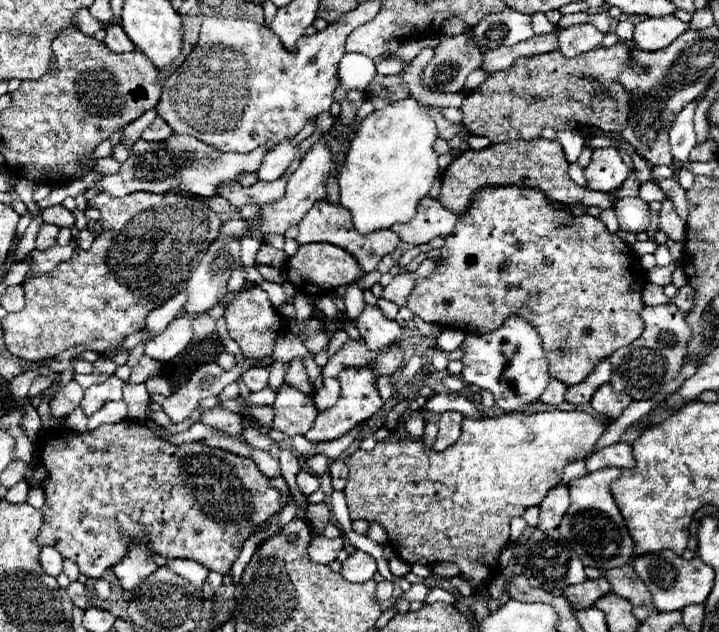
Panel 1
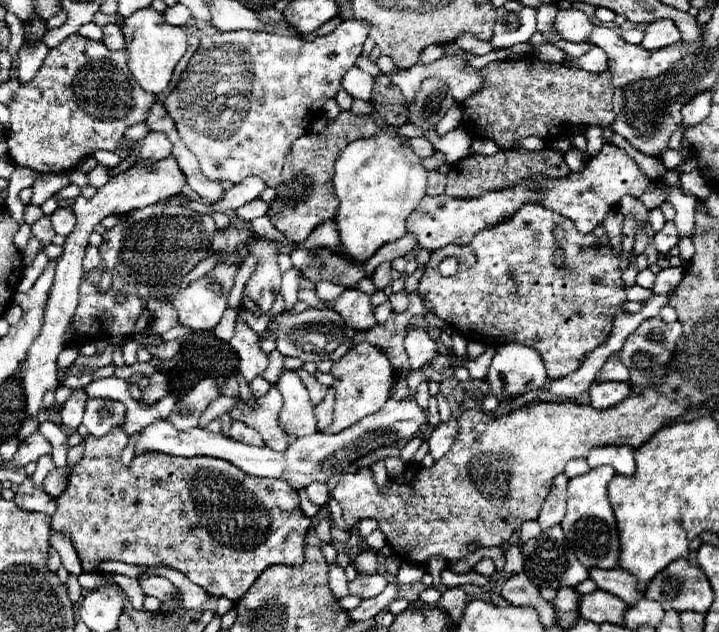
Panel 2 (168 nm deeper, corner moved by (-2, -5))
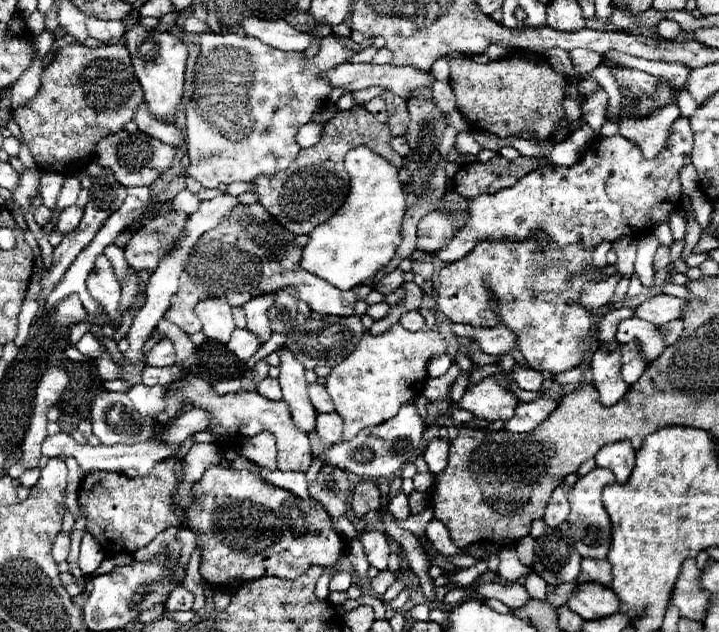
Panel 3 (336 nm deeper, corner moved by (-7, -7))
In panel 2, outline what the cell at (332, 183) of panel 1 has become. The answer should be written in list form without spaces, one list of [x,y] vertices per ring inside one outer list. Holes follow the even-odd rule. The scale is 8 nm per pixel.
[[[351,111],[339,113],[321,133],[305,133],[291,145],[291,159],[283,167],[283,183],[277,187],[277,197],[269,205],[271,223],[291,237],[295,243],[307,239],[307,235],[325,219],[337,215],[337,195],[333,187],[335,161],[339,153],[357,137],[373,137],[377,133],[377,121],[373,115],[353,115]]]

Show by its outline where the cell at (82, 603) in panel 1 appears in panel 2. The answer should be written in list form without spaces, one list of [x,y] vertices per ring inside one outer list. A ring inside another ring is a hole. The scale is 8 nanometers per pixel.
[[[75,575],[69,577],[67,589],[69,589],[69,599],[71,599],[73,603],[79,603],[79,601],[83,599],[83,589],[81,589],[81,585],[77,583],[77,577],[75,577]]]

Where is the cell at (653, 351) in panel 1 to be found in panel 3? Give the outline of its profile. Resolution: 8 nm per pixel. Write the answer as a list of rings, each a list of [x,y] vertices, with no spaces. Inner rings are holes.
[[[634,316],[618,323],[615,338],[620,344],[638,341],[648,361],[654,361],[664,351],[664,335],[658,327]]]

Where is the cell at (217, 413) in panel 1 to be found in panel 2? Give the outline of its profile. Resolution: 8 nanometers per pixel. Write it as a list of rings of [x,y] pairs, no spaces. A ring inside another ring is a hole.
[[[233,421],[231,423],[231,429],[229,429],[229,435],[237,441],[243,441],[243,443],[249,443],[249,445],[257,445],[257,447],[263,447],[263,439],[259,437],[259,433],[255,433],[251,427],[243,425],[241,421]]]

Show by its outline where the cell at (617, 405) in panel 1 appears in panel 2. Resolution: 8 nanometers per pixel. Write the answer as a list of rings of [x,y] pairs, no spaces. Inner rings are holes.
[[[605,381],[605,383],[593,383],[589,389],[591,405],[595,409],[609,409],[631,393],[631,387],[627,383],[617,383],[617,381]]]

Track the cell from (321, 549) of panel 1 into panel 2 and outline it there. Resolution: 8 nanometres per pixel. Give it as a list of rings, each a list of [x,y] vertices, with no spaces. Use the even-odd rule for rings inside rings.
[[[331,563],[331,565],[329,565],[329,587],[331,587],[331,591],[333,591],[335,597],[345,597],[345,595],[349,595],[345,571],[343,571],[337,563]]]

